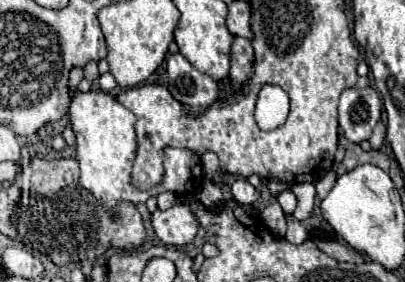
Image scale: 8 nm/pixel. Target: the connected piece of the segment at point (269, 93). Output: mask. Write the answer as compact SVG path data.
M264 84L256 100L256 122L262 130L274 130L288 116L288 94L280 86Z

